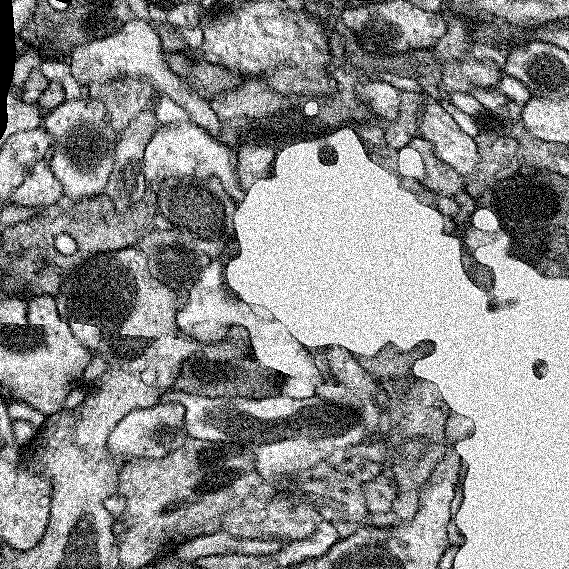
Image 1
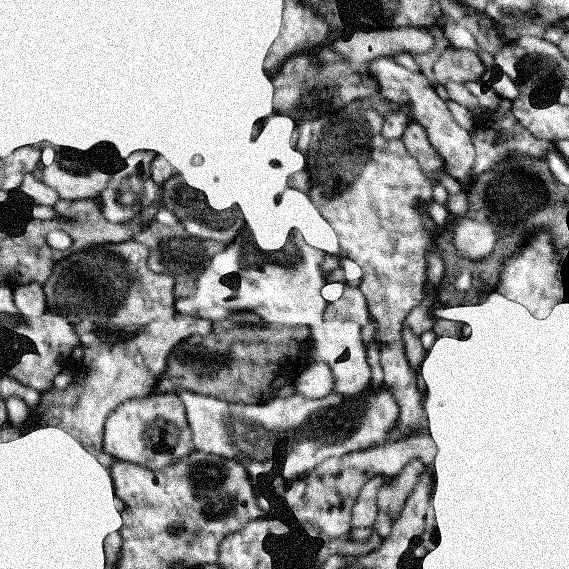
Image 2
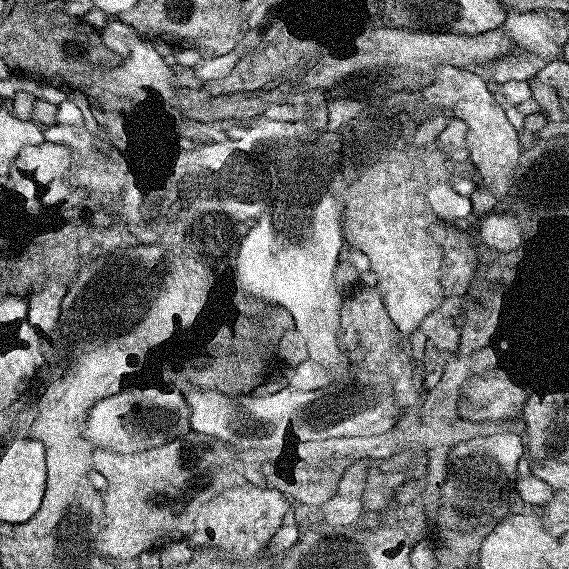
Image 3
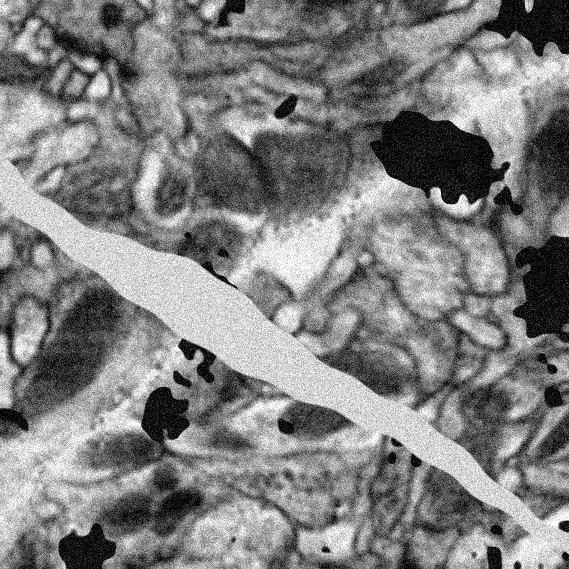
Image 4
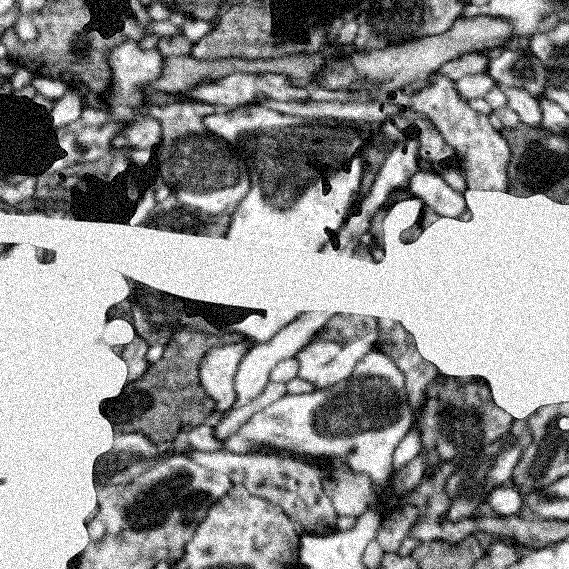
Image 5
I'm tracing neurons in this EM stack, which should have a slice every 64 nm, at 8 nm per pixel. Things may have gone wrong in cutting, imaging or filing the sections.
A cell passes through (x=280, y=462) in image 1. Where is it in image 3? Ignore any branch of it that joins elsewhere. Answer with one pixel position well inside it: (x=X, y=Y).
(x=361, y=407)

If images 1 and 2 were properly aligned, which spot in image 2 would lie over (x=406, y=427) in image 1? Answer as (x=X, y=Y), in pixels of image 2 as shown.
(x=394, y=432)

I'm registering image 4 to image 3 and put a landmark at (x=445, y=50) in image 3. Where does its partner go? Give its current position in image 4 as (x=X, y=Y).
(x=440, y=30)

